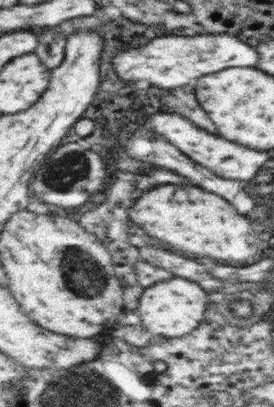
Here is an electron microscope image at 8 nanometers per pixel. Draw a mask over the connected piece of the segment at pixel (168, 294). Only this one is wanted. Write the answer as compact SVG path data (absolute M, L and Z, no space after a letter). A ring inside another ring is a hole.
M168 279L158 285L150 285L144 288L139 299L139 306L136 313L141 319L142 325L152 336L162 336L165 338L184 337L192 330L196 329L206 316L206 307L209 302L207 291L192 283L189 279Z

